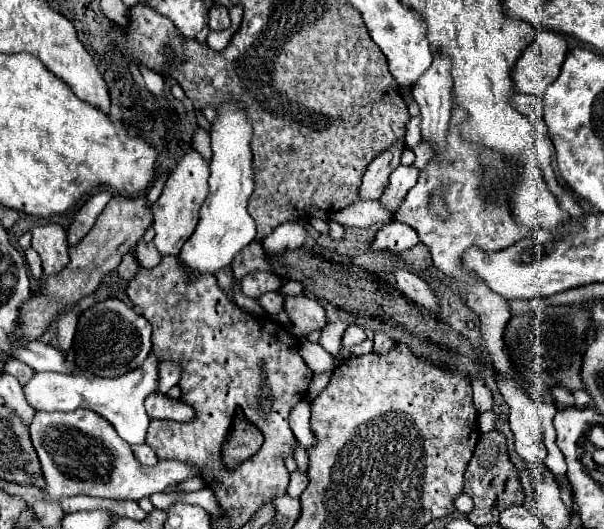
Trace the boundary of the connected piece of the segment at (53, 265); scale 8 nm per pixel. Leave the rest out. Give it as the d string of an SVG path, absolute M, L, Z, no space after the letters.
M49 223L43 227L35 227L33 231L33 243L31 247L39 253L41 263L43 263L43 275L55 275L61 273L65 269L65 265L69 263L69 255L67 255L67 235L65 229L61 225Z

